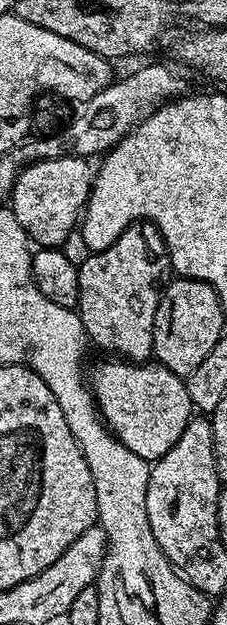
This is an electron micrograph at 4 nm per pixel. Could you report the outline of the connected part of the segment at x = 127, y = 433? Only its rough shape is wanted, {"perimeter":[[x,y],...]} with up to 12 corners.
{"perimeter":[[102,360],[98,414],[153,462],[192,418],[185,379],[157,362]]}

